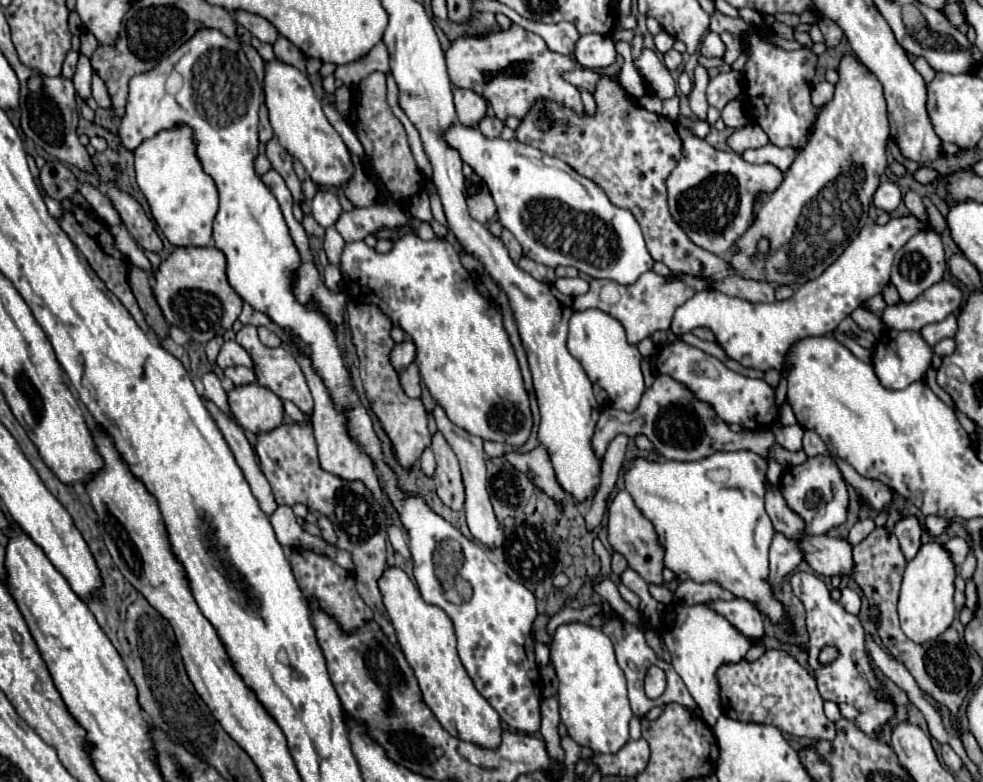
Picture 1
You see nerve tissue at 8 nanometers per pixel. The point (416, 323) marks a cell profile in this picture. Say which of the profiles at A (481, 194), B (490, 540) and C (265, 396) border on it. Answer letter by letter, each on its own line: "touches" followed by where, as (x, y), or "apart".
A: apart
B: touches (457, 424)
C: apart

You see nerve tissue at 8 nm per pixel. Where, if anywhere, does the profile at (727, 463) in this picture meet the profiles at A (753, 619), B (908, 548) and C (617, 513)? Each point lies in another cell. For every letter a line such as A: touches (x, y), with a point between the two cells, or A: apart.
A: touches (752, 605)
B: apart
C: touches (651, 524)

